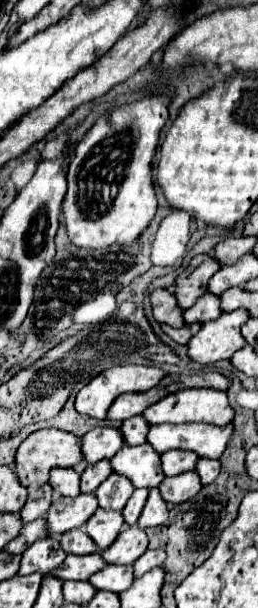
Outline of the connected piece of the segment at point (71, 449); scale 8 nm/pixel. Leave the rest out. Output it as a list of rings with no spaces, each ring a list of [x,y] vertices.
[[[44,428],[34,434],[30,434],[18,448],[16,452],[16,478],[20,478],[22,486],[42,486],[48,480],[48,474],[52,468],[72,468],[78,462],[82,462],[82,452],[80,452],[80,440],[64,430],[58,428]]]

